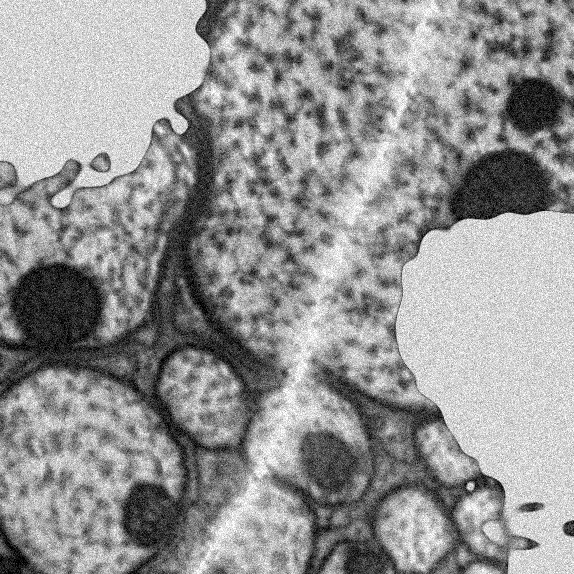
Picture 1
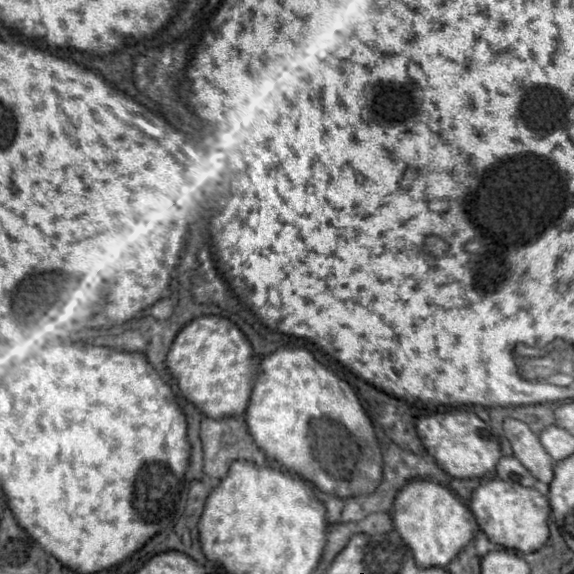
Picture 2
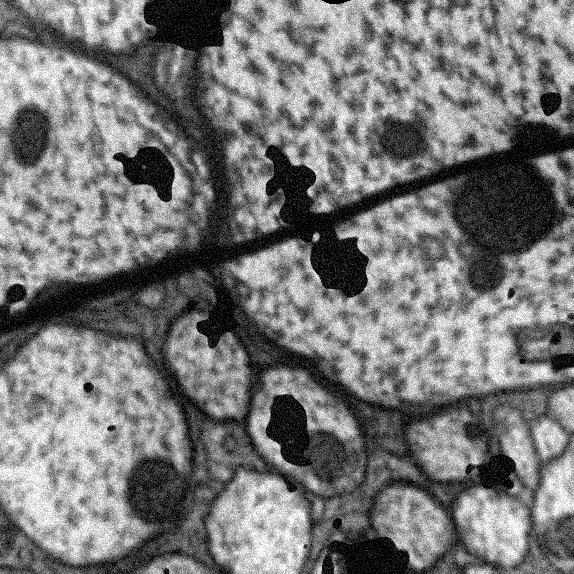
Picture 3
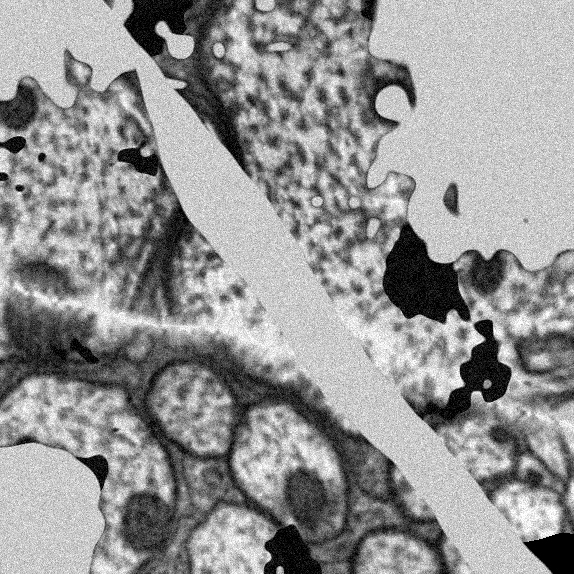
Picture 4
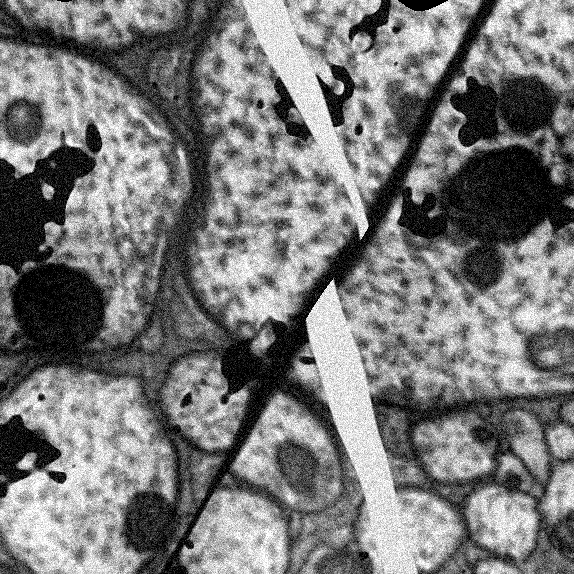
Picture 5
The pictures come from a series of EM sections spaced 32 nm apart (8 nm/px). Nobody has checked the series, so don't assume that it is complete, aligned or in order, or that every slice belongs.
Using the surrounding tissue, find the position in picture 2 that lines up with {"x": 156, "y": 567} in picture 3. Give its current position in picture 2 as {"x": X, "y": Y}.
{"x": 154, "y": 567}

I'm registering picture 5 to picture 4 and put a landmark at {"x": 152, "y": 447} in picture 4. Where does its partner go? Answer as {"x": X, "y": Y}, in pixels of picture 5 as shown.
{"x": 160, "y": 443}

